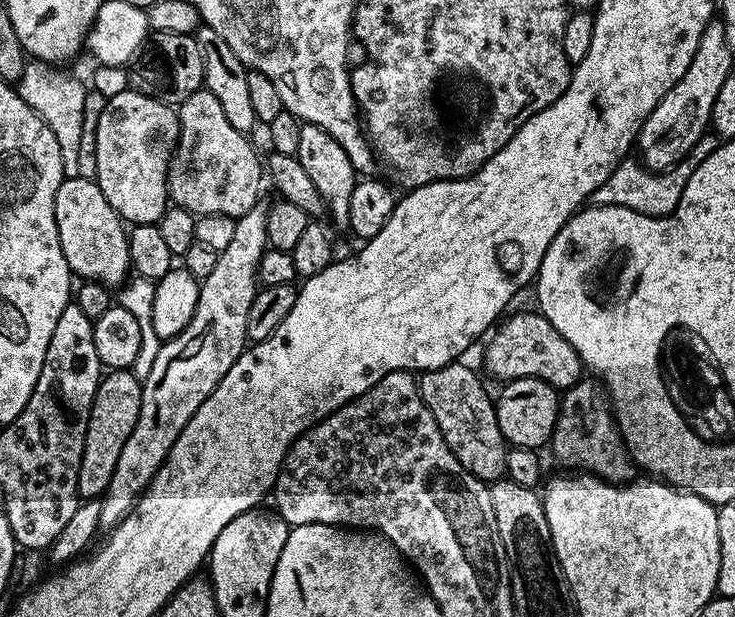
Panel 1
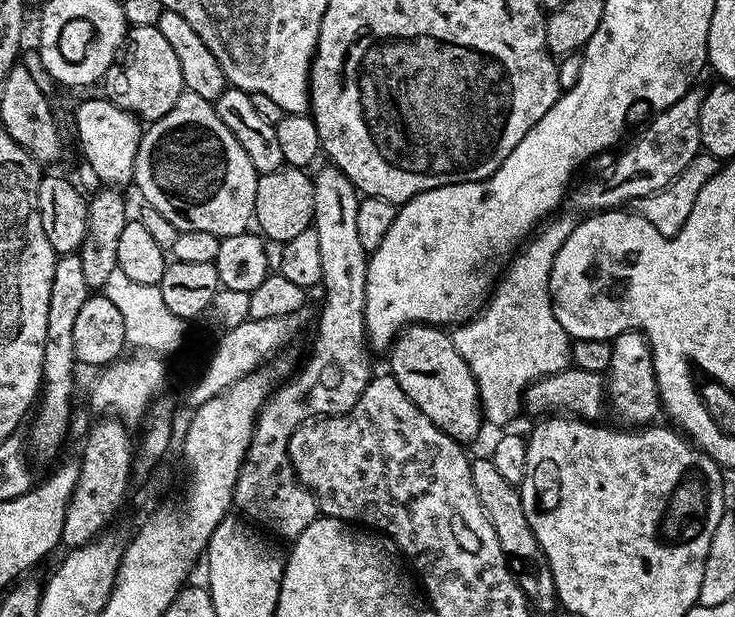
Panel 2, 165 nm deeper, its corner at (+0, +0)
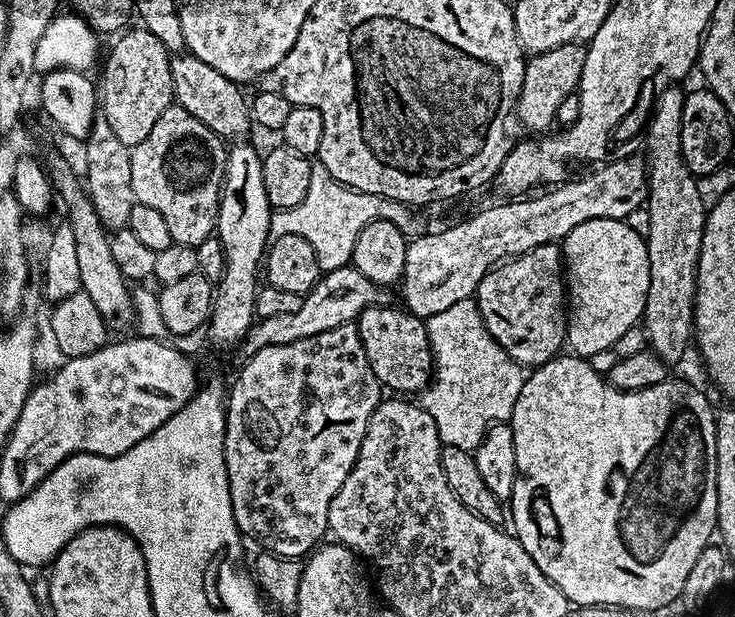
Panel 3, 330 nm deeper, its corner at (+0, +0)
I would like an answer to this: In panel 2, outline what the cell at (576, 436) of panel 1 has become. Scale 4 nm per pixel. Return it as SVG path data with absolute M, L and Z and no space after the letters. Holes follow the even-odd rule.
M639 330L623 332L612 340L610 366L606 373L606 404L624 426L648 426L661 411L658 382L654 374L652 347Z

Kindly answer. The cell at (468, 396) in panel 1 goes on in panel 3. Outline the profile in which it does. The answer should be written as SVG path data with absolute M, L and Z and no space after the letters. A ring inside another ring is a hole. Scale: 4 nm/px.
M388 307L367 308L361 313L360 319L355 321L362 346L366 350L366 358L370 358L370 366L385 389L393 388L396 394L419 393L422 386L429 383L434 372L428 325L421 317L407 310Z

